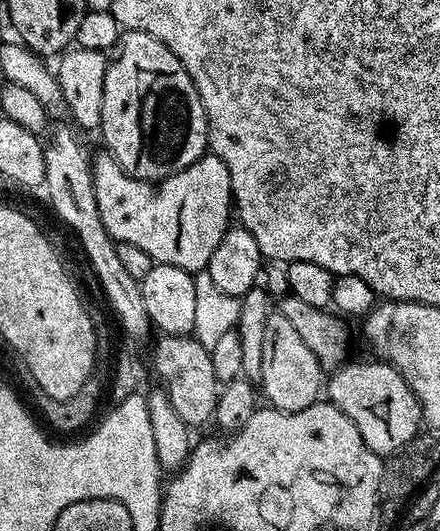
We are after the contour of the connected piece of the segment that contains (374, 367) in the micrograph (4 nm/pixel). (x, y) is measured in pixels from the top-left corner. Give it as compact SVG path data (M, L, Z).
M382 359L370 360L340 365L326 378L325 393L332 405L353 419L353 427L361 431L361 439L372 451L390 455L406 447L421 432L423 412L411 385L392 365Z

